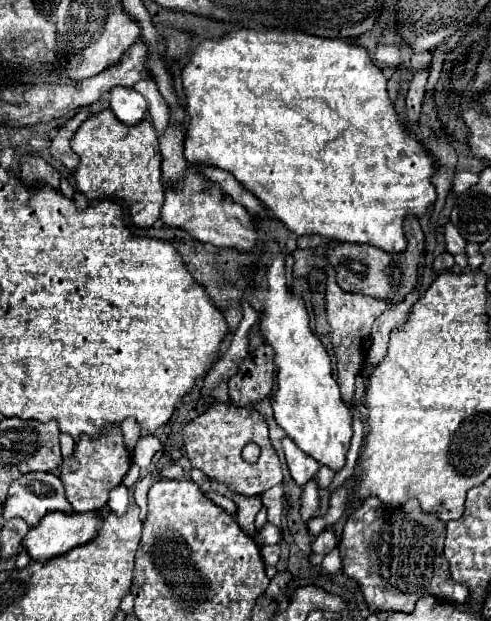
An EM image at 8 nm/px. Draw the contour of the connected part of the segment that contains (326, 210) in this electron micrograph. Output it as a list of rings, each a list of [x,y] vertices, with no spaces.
[[[235,26],[220,40],[204,40],[200,42],[190,62],[182,68],[182,86],[186,92],[186,112],[190,122],[186,126],[186,140],[184,140],[184,156],[190,164],[206,164],[228,170],[234,178],[260,202],[272,210],[272,214],[286,224],[290,232],[296,236],[304,234],[318,234],[328,240],[338,242],[354,242],[354,244],[372,244],[390,254],[398,254],[406,250],[406,236],[404,236],[404,218],[408,216],[424,216],[436,202],[436,190],[432,184],[432,176],[436,172],[436,160],[424,150],[424,146],[408,132],[404,120],[398,116],[394,102],[386,90],[386,76],[376,68],[368,56],[368,50],[358,46],[348,38],[320,38],[306,32],[296,30],[278,30],[278,28],[260,27],[244,28]]]

